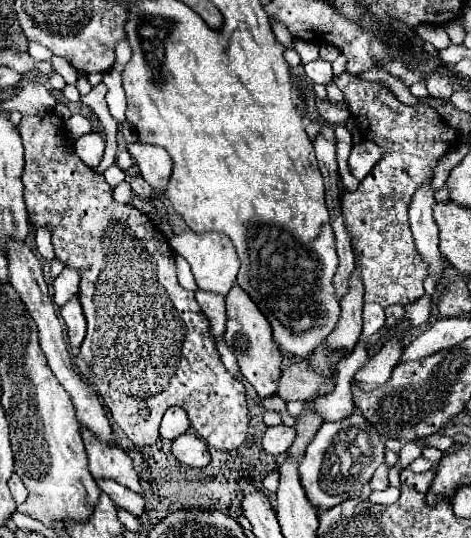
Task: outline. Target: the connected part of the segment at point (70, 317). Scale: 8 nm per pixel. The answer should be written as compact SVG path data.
M78 298L70 300L62 308L60 314L62 314L66 330L68 330L68 342L70 342L70 346L78 348L82 344L82 340L84 340L84 334L86 334L86 320L84 320L84 314L82 314Z

